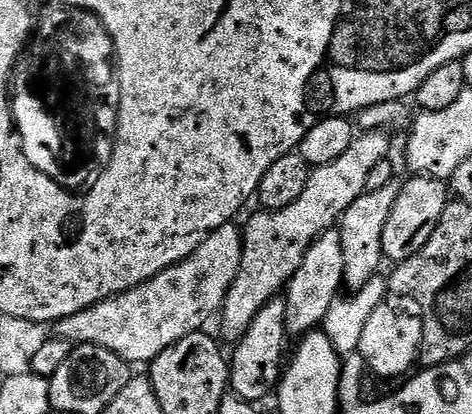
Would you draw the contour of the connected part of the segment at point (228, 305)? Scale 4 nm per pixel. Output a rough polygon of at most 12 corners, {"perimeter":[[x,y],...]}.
{"perimeter":[[361,132],[298,203],[256,211],[219,318],[229,342],[365,193],[391,136]]}

